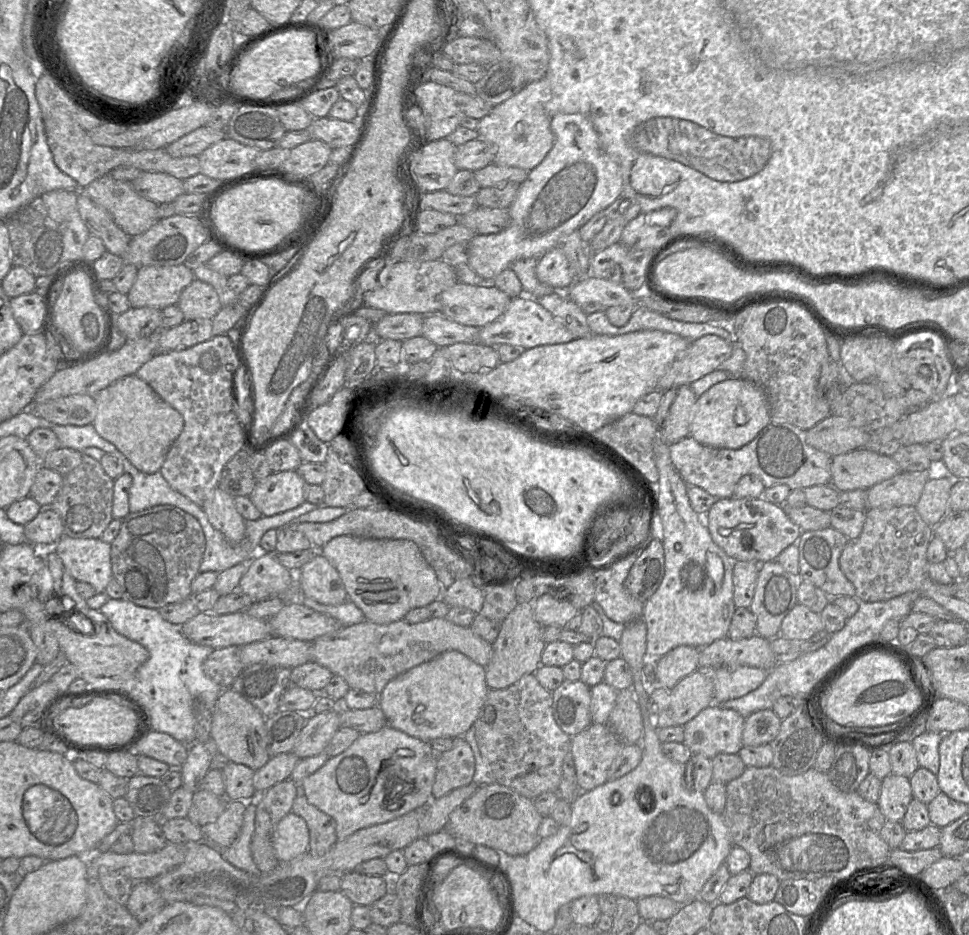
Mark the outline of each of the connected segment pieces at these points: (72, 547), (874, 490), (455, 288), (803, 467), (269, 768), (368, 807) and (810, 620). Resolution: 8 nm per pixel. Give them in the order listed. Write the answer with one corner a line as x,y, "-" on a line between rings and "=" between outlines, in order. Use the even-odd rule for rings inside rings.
62,536
55,544
54,551
76,581
91,584
96,593
105,592
113,577
111,544
100,538
=
928,470
900,472
867,490
868,508
915,506
928,480
=
457,282
440,295
440,314
457,323
481,328
495,321
506,310
511,298
492,283
468,285
=
769,423
748,444
739,449
715,448
698,443
691,436
669,446
670,458
687,486
704,489
717,499
730,498
740,478
753,474
758,476
765,488
774,485
787,485
791,490
805,489
831,482
831,459
827,453
810,446
806,442
806,431
788,423
=
293,752
281,753
272,756
263,767
256,770
253,776
253,786
256,790
256,799
258,794
265,792
267,789
281,781
289,779
299,760
300,759
=
387,724
377,732
360,734
351,746
330,757
301,784
308,802
334,819
340,841
357,830
427,806
432,799
438,754
429,742
=
796,604
780,626
780,635
793,641
806,641
821,631
824,624
820,614
802,604

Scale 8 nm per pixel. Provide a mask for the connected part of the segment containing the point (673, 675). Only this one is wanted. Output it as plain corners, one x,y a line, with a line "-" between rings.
682,645
655,659
655,685
673,687
681,679
698,670
700,649

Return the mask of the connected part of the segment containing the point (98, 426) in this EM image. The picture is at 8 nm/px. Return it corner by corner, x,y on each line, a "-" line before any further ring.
136,375
117,380
96,393
94,399
97,414
92,424
97,433
115,445
141,472
160,471
171,445
183,430
182,414

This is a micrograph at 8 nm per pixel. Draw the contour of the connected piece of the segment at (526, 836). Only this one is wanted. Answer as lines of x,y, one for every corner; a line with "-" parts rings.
495,782
479,786
471,797
453,810
445,829
454,837
464,838
475,845
482,844
508,856
519,856
530,852
542,839
538,834
542,820
533,799

